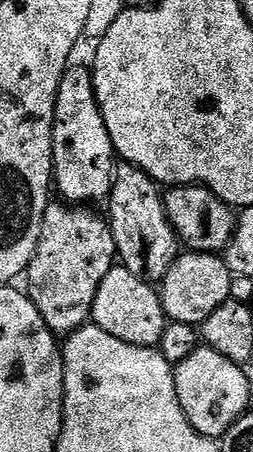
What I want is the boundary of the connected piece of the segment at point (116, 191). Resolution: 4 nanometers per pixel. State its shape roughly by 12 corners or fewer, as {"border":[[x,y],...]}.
{"border":[[116,163],[105,201],[118,263],[158,285],[181,255],[160,185]]}

